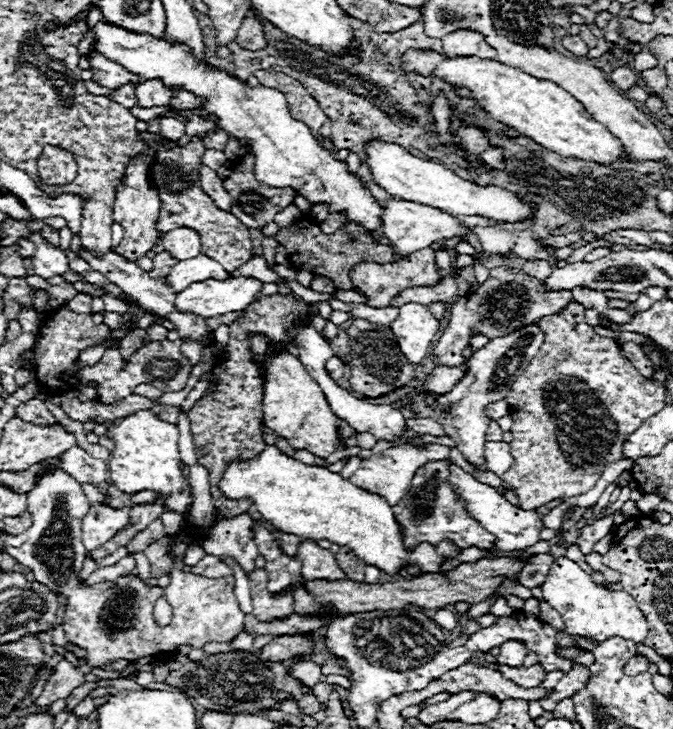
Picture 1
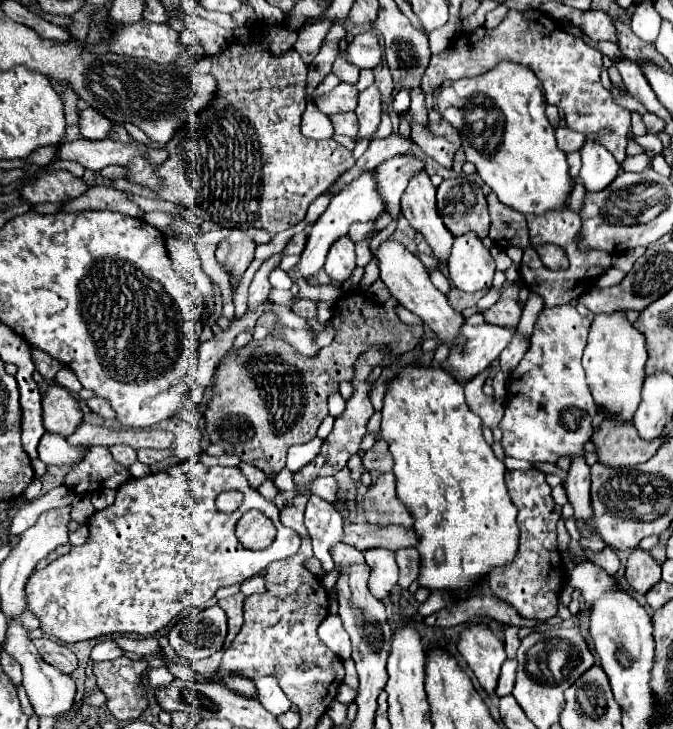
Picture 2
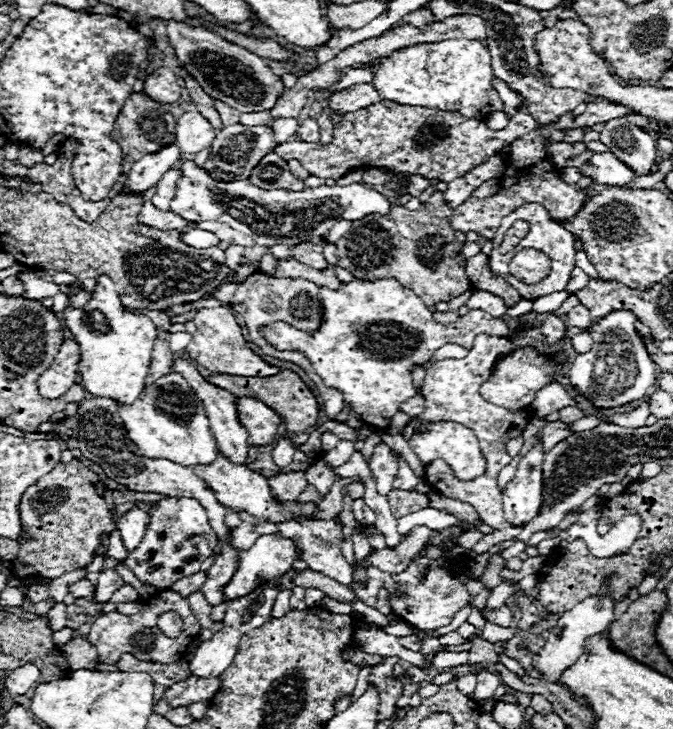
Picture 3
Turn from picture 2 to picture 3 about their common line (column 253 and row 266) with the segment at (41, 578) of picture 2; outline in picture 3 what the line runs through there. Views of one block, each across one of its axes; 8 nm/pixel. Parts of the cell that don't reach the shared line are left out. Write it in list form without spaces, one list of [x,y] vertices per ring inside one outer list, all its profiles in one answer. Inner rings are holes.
[[[530,204],[530,206],[516,208],[510,216],[506,216],[506,220],[502,220],[502,228],[498,228],[498,236],[494,236],[494,248],[492,248],[492,254],[490,254],[490,258],[488,258],[488,268],[490,268],[492,274],[502,276],[512,288],[516,288],[522,298],[526,298],[526,300],[536,300],[536,298],[540,298],[540,296],[548,296],[548,294],[552,294],[552,292],[562,292],[562,290],[566,290],[566,284],[568,284],[568,280],[570,280],[570,272],[572,272],[572,268],[576,268],[576,252],[578,252],[578,250],[576,250],[574,234],[572,234],[572,232],[566,232],[556,220],[552,220],[552,216],[544,210],[544,206],[540,206],[540,204]],[[520,218],[530,222],[530,232],[528,232],[528,236],[526,236],[512,252],[508,252],[508,254],[498,254],[498,246],[502,244],[502,238],[504,238],[506,230],[508,230],[516,220],[520,220]],[[522,248],[534,248],[534,250],[544,252],[544,254],[550,258],[550,264],[552,264],[552,266],[550,266],[550,276],[546,276],[546,278],[540,280],[538,284],[524,284],[524,282],[516,280],[516,278],[508,272],[508,266],[510,266],[510,260],[512,260]]]

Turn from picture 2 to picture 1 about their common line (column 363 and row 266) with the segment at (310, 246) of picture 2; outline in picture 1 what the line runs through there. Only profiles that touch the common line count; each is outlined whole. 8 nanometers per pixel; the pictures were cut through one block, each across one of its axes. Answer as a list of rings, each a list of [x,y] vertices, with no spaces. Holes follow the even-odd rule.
[[[198,254],[196,258],[190,260],[182,260],[178,262],[170,274],[168,280],[174,288],[174,292],[182,292],[182,288],[188,288],[188,284],[196,282],[196,280],[226,280],[230,274],[212,258],[208,258],[206,254]]]

